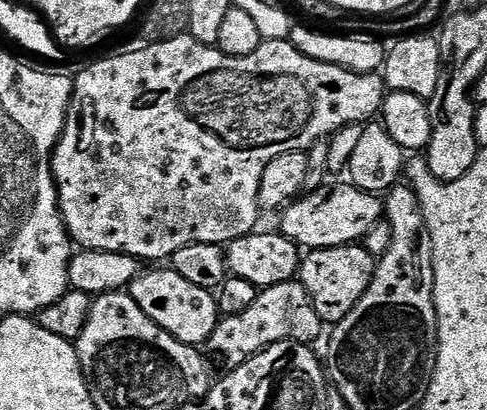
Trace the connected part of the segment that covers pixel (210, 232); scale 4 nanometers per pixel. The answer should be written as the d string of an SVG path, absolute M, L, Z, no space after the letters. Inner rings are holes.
M188 35L180 37L169 37L166 41L155 41L152 43L142 44L142 49L129 49L126 53L117 53L114 57L105 57L102 61L97 61L94 65L89 65L81 74L76 74L73 83L73 98L69 101L69 114L65 117L65 129L61 133L60 139L57 141L57 148L53 150L53 182L57 185L57 203L61 206L61 218L65 221L65 229L69 233L72 244L81 249L94 249L95 251L111 251L112 253L122 253L123 255L131 255L136 257L142 263L161 263L164 259L171 259L175 255L175 251L179 251L179 247L187 247L191 243L211 243L212 245L228 246L230 241L245 237L248 233L254 232L258 228L257 213L262 212L261 205L257 202L259 199L259 183L263 171L267 167L267 163L271 159L275 159L275 155L283 155L284 153L300 153L308 151L315 142L322 139L328 139L334 133L338 133L343 127L348 125L361 125L370 119L376 118L381 112L381 105L385 102L387 90L385 88L385 79L380 72L376 73L356 73L353 70L347 70L343 66L335 66L327 62L319 62L313 58L309 58L305 54L301 54L290 40L288 41L266 41L262 40L260 47L251 55L243 55L242 57L232 57L227 55L221 49L212 45L201 45L199 39Z

